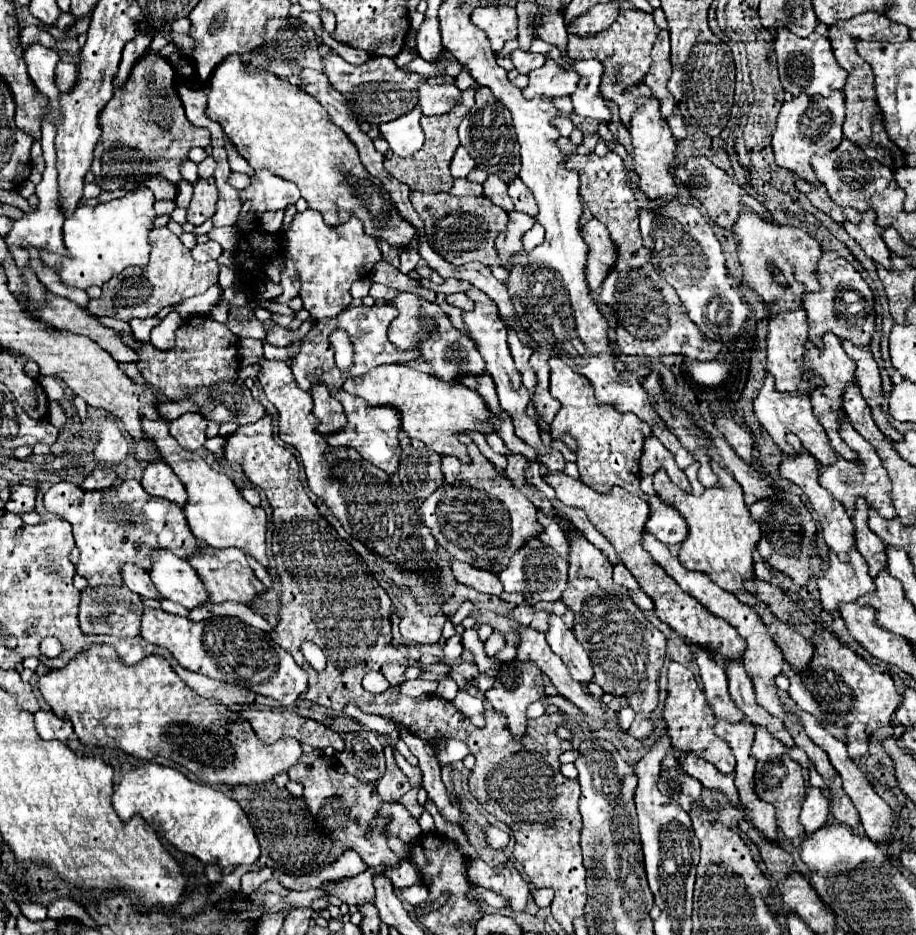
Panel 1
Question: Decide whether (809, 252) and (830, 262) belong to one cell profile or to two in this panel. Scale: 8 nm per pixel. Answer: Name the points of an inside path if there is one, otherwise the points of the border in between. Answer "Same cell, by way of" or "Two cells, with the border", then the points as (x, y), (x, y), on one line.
Two cells, with the border (802, 306), (804, 292), (820, 291), (815, 271), (822, 251)

